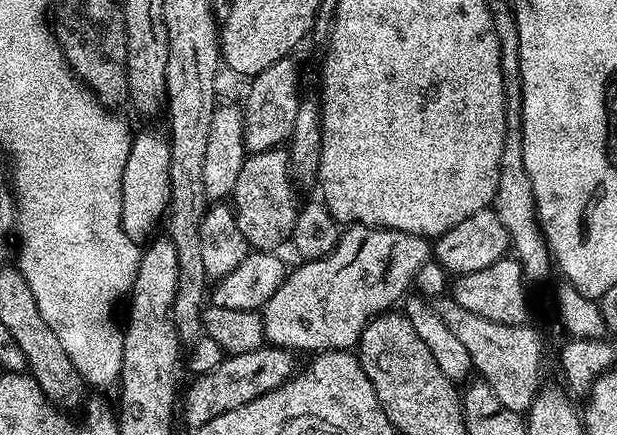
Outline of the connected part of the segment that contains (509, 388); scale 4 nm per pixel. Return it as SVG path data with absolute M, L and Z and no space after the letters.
M448 295L441 296L435 307L442 323L446 323L451 333L466 346L473 366L478 367L479 376L494 391L494 395L498 395L498 403L510 407L510 411L515 413L527 414L541 384L539 335L528 329L527 324L507 325L482 319L482 315L466 311L466 307Z

